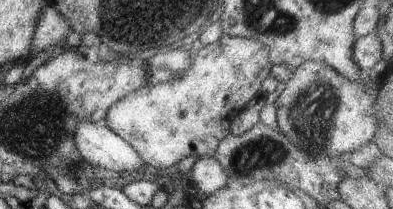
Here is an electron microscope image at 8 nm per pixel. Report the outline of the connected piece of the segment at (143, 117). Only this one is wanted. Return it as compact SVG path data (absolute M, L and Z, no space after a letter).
M223 34L215 42L192 51L188 69L175 73L178 75L175 80L157 84L145 82L141 88L114 102L107 111L104 123L130 144L145 164L151 164L164 172L174 170L178 162L187 156L215 157L218 144L232 134L232 118L251 99L261 95L261 84L270 75L273 66L268 54L269 49L261 41Z

